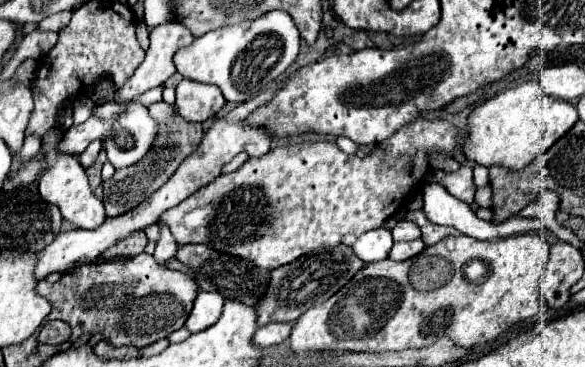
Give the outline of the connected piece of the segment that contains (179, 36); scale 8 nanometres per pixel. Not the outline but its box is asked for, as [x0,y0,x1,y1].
[118,22,194,100]

